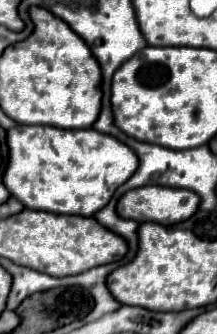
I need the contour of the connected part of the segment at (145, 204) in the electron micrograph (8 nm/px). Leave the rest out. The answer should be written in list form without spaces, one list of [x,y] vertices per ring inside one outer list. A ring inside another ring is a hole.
[[[142,186],[126,192],[116,212],[122,218],[136,222],[158,222],[176,224],[178,220],[188,220],[200,204],[200,196],[192,190],[164,188],[164,186]]]

